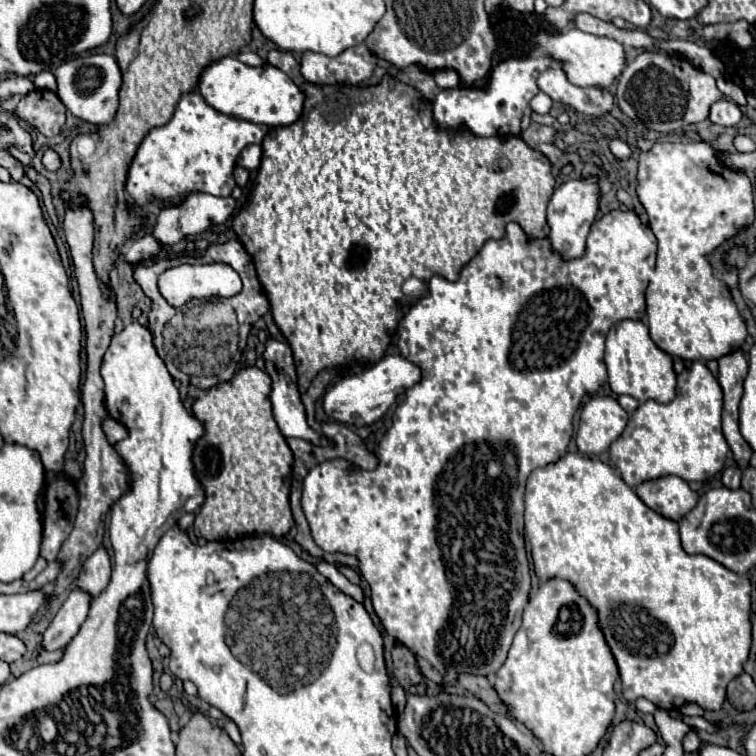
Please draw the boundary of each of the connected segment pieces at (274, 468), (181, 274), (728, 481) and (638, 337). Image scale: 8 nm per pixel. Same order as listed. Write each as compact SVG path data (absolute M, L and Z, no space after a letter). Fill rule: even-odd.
M257 367L241 369L231 381L219 383L211 387L205 397L193 403L195 417L203 423L205 433L197 441L193 449L195 475L205 489L205 503L195 515L195 531L209 541L225 541L237 539L245 535L273 535L283 537L293 527L293 517L289 509L289 481L291 481L291 465L293 453L281 435L273 413L271 413L271 379L265 371Z
M209 263L209 265L177 265L167 269L163 275L159 275L159 293L165 297L167 303L173 307L181 307L189 303L191 299L209 299L209 297L235 297L239 295L243 283L239 279L239 273L227 265L227 263ZM171 273L171 277L169 277Z
M739 467L725 469L721 481L723 481L723 485L729 487L729 489L739 489L739 487L741 487L741 469L739 469Z
M625 319L611 327L607 333L605 365L609 371L609 385L615 395L631 395L639 403L655 399L659 403L669 403L675 397L677 375L673 371L673 359L669 353L661 351L649 335L643 321Z

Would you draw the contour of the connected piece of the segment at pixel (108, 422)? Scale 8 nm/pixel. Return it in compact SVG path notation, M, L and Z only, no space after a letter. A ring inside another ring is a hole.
M103 419L101 427L103 427L103 433L107 435L107 441L111 445L115 445L117 441L121 441L121 439L127 437L127 429L121 423L117 423L115 419Z

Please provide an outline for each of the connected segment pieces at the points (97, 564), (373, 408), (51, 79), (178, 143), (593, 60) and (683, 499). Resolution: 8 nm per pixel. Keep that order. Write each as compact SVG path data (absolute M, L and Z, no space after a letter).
M99 547L93 555L87 557L79 571L79 587L89 595L99 595L111 579L111 559L105 547Z
M385 355L377 365L363 369L355 375L345 375L337 379L323 397L323 411L333 417L339 423L347 425L371 425L391 407L391 403L397 399L397 395L405 393L407 387L413 387L423 379L423 369L417 363L411 363L409 359L403 359L403 355Z
M41 71L39 75L35 75L35 87L37 89L47 89L47 91L57 91L55 87L55 75L51 71Z
M197 91L185 93L173 119L167 125L153 129L139 145L129 167L125 189L139 205L179 203L191 191L229 197L235 187L233 167L239 153L251 143L261 143L267 131L267 125L219 113Z
M569 27L559 33L539 33L533 37L533 45L537 49L543 49L557 63L561 63L567 79L577 87L609 89L621 75L623 67L627 67L627 49L623 47L623 43L611 37L599 37L579 31L577 27Z
M673 475L643 481L635 487L635 493L655 513L673 521L679 521L697 503L697 493L691 491L691 487L681 477Z

